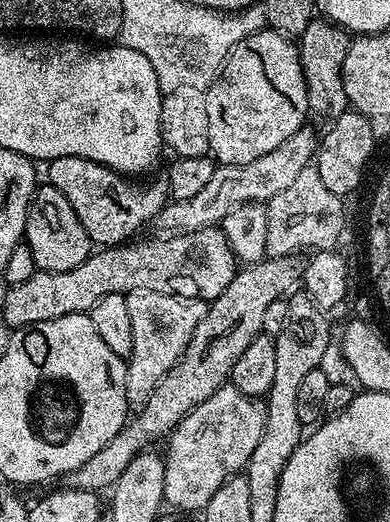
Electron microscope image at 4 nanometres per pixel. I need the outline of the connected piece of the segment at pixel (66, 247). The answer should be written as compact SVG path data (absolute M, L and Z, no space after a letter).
M50 182L40 183L35 189L27 215L25 243L33 250L33 262L40 272L73 270L73 266L81 266L93 251L89 234L85 234L85 226L81 226L81 218L77 218L77 210L69 206L69 198Z

